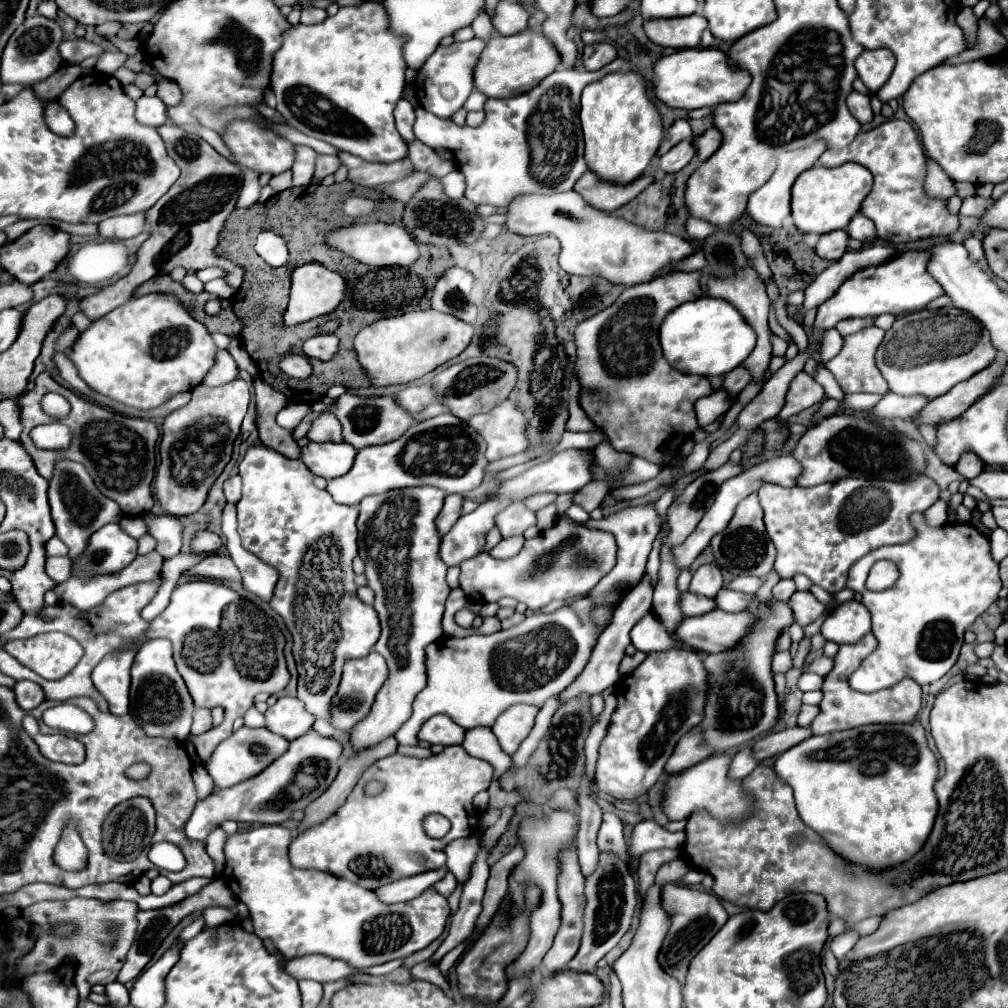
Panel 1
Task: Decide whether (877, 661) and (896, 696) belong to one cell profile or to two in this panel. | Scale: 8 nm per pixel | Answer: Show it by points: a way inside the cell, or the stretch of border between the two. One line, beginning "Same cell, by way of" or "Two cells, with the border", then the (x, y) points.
Two cells, with the border (863, 692), (871, 694), (872, 692), (878, 692), (878, 690), (885, 690), (887, 687), (895, 686), (896, 683), (905, 679), (912, 679), (922, 686)

